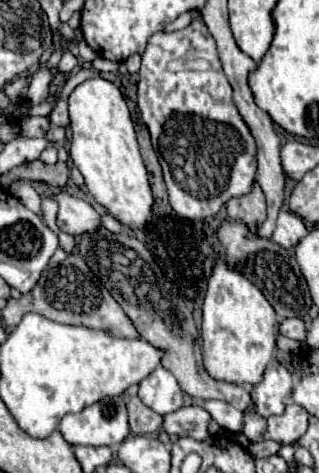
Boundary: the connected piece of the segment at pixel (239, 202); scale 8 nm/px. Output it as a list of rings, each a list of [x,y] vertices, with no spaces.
[[[256,183],[252,191],[244,197],[230,199],[226,209],[230,219],[242,221],[252,233],[256,233],[256,229],[264,223],[264,217],[266,217],[266,201],[264,201],[264,193],[260,185]]]

